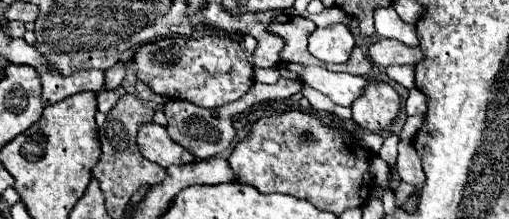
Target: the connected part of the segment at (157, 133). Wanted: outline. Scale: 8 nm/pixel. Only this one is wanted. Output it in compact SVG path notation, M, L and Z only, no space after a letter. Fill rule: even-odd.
M147 123L147 125L139 127L137 143L139 143L139 151L145 159L155 161L165 169L169 165L187 165L187 163L195 161L195 157L187 149L183 149L181 145L171 141L165 127L161 127L157 123Z

